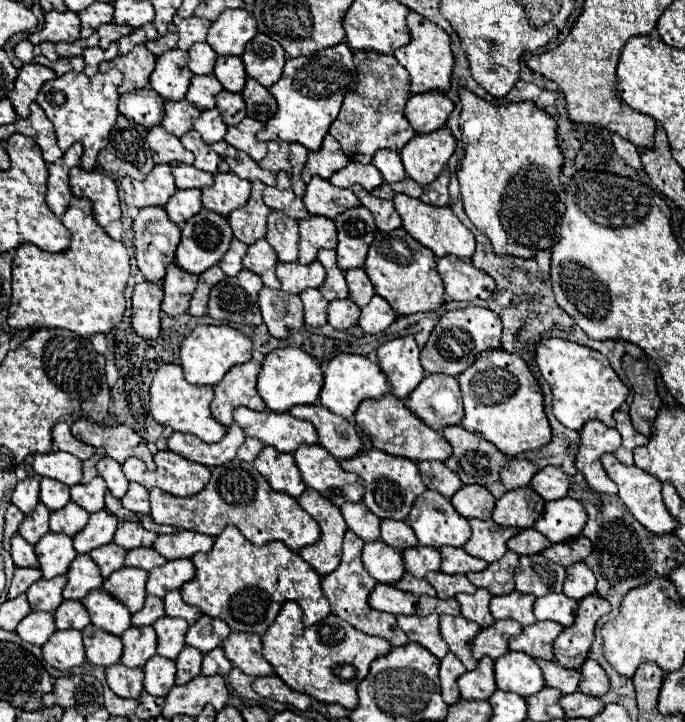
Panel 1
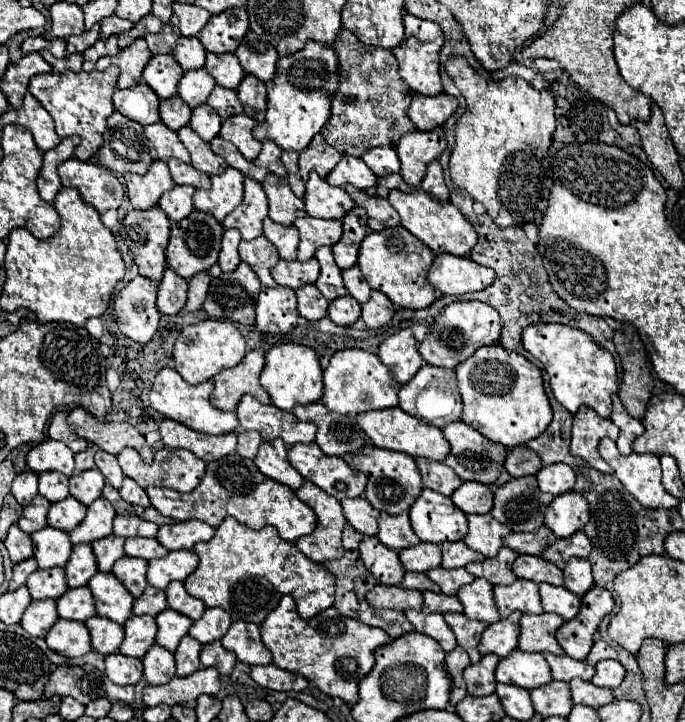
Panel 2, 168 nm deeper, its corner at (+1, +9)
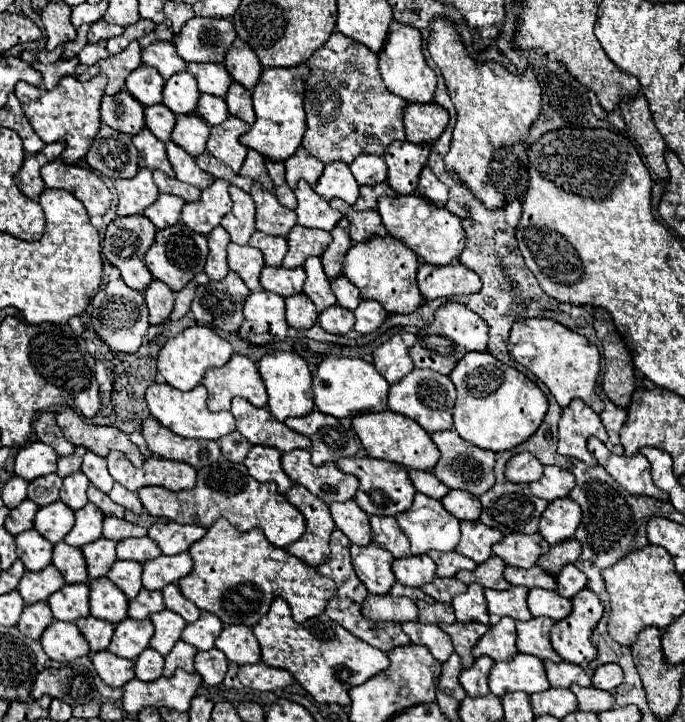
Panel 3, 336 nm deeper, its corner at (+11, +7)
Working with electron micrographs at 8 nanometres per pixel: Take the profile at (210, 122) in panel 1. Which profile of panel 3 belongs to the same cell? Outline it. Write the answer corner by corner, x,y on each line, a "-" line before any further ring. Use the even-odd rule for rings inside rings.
195,113
191,115
177,115
177,123
173,127
171,139
177,143
181,149
185,149
189,155
197,157
205,151
205,141
211,133
211,125
201,121

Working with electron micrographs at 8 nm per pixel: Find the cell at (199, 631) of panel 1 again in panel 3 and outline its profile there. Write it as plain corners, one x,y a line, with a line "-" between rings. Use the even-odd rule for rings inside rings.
203,613
197,621
189,623
185,629
183,629
183,641
201,649
201,651
209,651
213,649
213,643
215,639
219,637
223,629
223,623
219,621
217,615
213,613

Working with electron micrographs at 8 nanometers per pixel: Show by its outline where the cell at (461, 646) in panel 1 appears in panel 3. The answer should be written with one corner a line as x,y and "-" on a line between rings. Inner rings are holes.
453,623
453,625
439,625
439,627
453,639
455,653
463,659
463,667
469,669
475,661
471,649
489,631
489,625
483,625
483,623

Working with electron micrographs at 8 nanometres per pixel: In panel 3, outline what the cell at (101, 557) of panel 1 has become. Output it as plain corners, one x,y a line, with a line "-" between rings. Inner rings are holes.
105,537
81,547
81,551
83,551
85,561
87,561
89,579
105,577
107,571
111,569
111,565
117,561
115,543
111,539
105,539

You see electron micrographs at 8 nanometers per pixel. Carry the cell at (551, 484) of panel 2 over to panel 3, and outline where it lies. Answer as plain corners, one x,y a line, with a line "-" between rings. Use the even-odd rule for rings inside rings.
545,467
543,477
539,481
529,483
533,495
545,499
545,501
555,501
561,497
567,497
569,491
575,487
575,477
571,471
561,469
561,467

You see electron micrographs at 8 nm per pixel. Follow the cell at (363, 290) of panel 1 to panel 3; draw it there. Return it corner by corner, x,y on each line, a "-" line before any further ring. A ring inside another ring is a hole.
339,275
339,277
331,279
331,291
337,297
337,305
341,305
341,307
345,307
349,311
357,309
359,301
361,301
359,289
345,275

